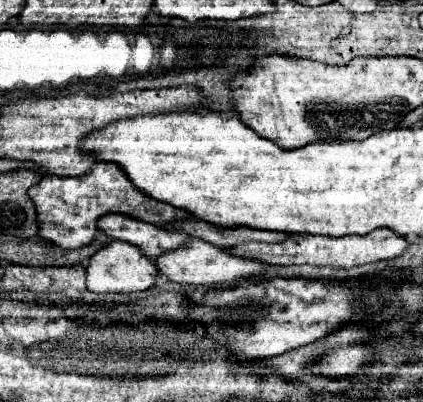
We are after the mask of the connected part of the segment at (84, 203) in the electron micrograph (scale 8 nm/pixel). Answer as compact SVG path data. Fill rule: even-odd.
M99 162L87 174L75 178L43 176L37 186L29 188L29 196L37 208L41 236L59 244L65 250L81 248L93 242L95 234L99 232L99 218L111 212L133 216L157 226L167 226L189 216L185 210L173 208L167 202L157 202L155 198L149 198L147 194L137 190L125 170L113 162Z

